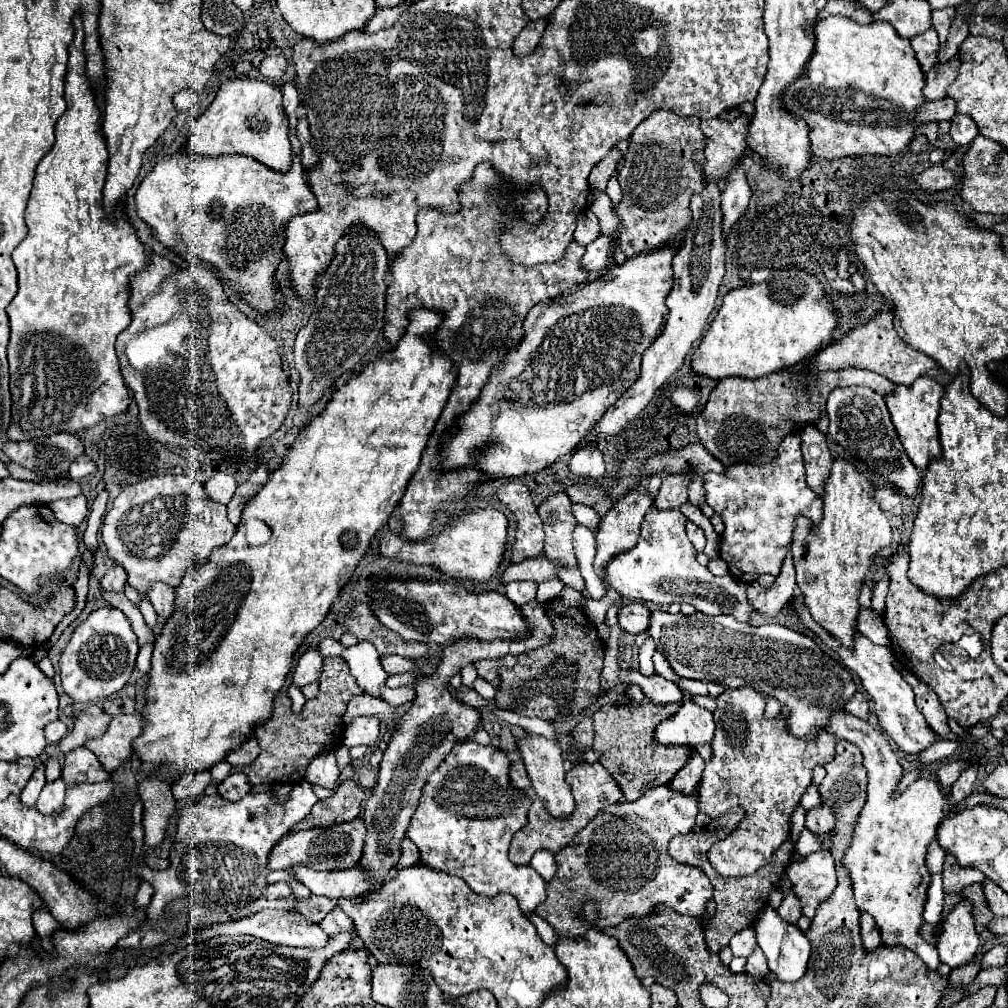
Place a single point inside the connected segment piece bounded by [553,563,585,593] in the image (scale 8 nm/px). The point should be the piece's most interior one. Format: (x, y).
(570, 576)

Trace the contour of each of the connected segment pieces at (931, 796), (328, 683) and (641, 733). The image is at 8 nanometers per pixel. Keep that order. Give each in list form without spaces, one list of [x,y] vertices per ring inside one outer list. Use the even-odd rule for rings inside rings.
[[[837,711],[829,719],[829,731],[861,749],[865,757],[863,765],[869,773],[867,801],[857,817],[849,849],[845,849],[841,859],[841,865],[847,869],[853,885],[857,909],[875,919],[885,947],[899,945],[911,949],[931,971],[935,971],[939,967],[937,949],[923,941],[919,929],[923,925],[921,915],[931,881],[931,875],[925,867],[925,853],[945,813],[947,799],[939,791],[939,783],[933,777],[919,777],[895,799],[893,791],[901,781],[903,767],[897,763],[897,755],[887,737],[879,729],[871,727],[869,721],[847,715],[845,711]]]
[[[327,657],[321,673],[321,693],[315,699],[309,699],[301,713],[291,713],[289,697],[285,693],[279,693],[275,697],[275,709],[269,721],[265,721],[261,727],[255,729],[255,737],[259,739],[261,753],[259,757],[245,767],[231,769],[233,773],[245,773],[249,779],[249,785],[259,783],[301,783],[305,779],[305,767],[309,761],[329,749],[337,749],[343,743],[343,715],[345,707],[351,701],[351,697],[363,693],[363,689],[357,685],[355,677],[349,673],[349,665],[341,657]]]
[[[643,699],[643,703],[627,701],[623,705],[605,703],[593,713],[595,721],[595,741],[593,749],[601,753],[599,763],[613,775],[613,779],[619,783],[623,793],[623,799],[619,803],[635,801],[639,799],[647,789],[667,785],[677,771],[691,759],[693,751],[691,747],[677,747],[677,745],[663,745],[653,739],[653,731],[657,723],[673,715],[683,701],[675,703],[653,703],[651,699]]]

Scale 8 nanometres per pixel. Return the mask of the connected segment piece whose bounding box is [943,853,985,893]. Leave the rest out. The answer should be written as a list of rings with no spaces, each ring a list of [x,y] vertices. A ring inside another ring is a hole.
[[[947,853],[945,857],[945,865],[943,865],[943,889],[945,893],[959,893],[963,887],[975,883],[975,881],[983,881],[985,875],[981,875],[981,871],[971,869],[971,867],[959,867],[957,859],[953,859],[953,855]]]

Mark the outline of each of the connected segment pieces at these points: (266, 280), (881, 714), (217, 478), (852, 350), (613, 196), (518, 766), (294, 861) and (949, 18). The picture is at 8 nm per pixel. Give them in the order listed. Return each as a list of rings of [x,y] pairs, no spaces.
[[[285,83],[281,93],[285,113],[291,121],[293,163],[289,171],[275,173],[261,163],[253,163],[253,159],[245,155],[199,157],[195,153],[179,151],[159,161],[143,179],[135,195],[137,215],[153,229],[153,237],[163,247],[183,259],[193,255],[211,263],[223,281],[241,293],[241,299],[265,319],[271,319],[285,309],[285,295],[279,291],[275,279],[277,263],[283,261],[285,225],[293,215],[317,211],[317,199],[303,177],[303,169],[307,171],[307,167],[313,167],[317,161],[317,149],[313,147],[307,119],[299,119],[297,125],[295,111],[299,107],[299,93],[295,85]]]
[[[791,597],[789,603],[793,603],[793,615],[807,627],[811,629],[829,649],[833,649],[839,657],[841,657],[841,663],[845,667],[849,667],[853,673],[857,673],[857,677],[861,679],[865,691],[871,695],[873,699],[873,711],[875,715],[879,717],[879,723],[881,727],[891,735],[891,739],[909,755],[917,755],[921,751],[925,751],[929,745],[935,743],[935,733],[933,729],[927,725],[925,717],[921,715],[921,711],[917,709],[915,705],[915,695],[909,687],[909,683],[903,681],[901,673],[893,667],[893,655],[891,655],[891,649],[889,647],[879,647],[875,643],[871,643],[865,635],[861,633],[855,633],[853,637],[853,649],[845,649],[845,645],[841,645],[837,639],[833,639],[823,627],[819,627],[813,617],[809,615],[809,609],[805,607],[805,601],[797,597]]]
[[[217,473],[205,483],[207,495],[211,499],[215,499],[217,503],[223,503],[223,505],[227,505],[231,501],[235,489],[237,489],[235,477],[233,475],[225,475],[225,473]]]
[[[889,307],[887,311],[881,311],[879,315],[869,319],[865,325],[851,329],[839,341],[833,341],[829,347],[821,349],[819,355],[815,359],[811,359],[811,363],[807,365],[807,371],[817,375],[819,371],[827,371],[827,369],[839,371],[845,367],[869,369],[879,375],[885,375],[895,385],[909,387],[909,383],[913,383],[917,377],[921,377],[921,373],[925,375],[929,369],[935,369],[937,363],[931,357],[925,357],[921,351],[911,349],[909,345],[905,345],[901,341],[901,337],[893,329],[893,307]]]
[[[613,175],[609,179],[609,185],[607,185],[607,191],[605,191],[613,203],[613,209],[621,203],[621,187],[619,187],[619,181],[617,181],[617,175]]]
[[[517,761],[509,767],[509,781],[513,781],[513,787],[519,787],[521,791],[527,791],[531,787],[529,777],[525,773],[525,765],[523,761]]]
[[[357,817],[351,823],[341,823],[341,825],[325,827],[325,829],[309,829],[309,831],[291,833],[285,839],[279,839],[277,847],[273,847],[273,855],[269,855],[269,869],[289,871],[293,865],[305,865],[315,871],[349,869],[361,859],[365,835],[367,835],[367,829],[361,817]]]
[[[953,7],[933,11],[933,27],[935,27],[941,43],[945,43],[945,39],[947,39],[947,33],[949,33],[949,27],[953,23],[953,17],[955,17],[955,9]]]

